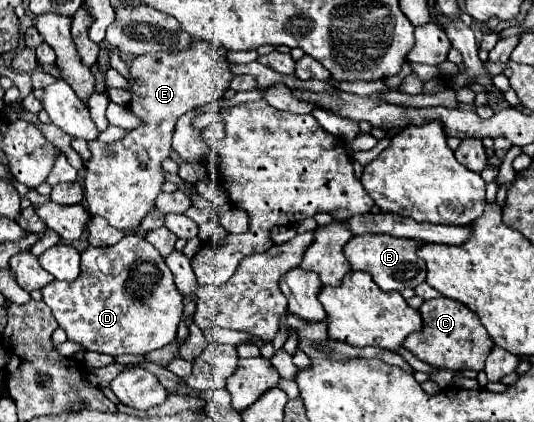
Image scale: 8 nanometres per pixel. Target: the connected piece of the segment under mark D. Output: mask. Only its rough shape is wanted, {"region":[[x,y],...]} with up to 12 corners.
{"region":[[154,245],[82,251],[42,299],[68,339],[148,355],[176,339],[182,295]]}

